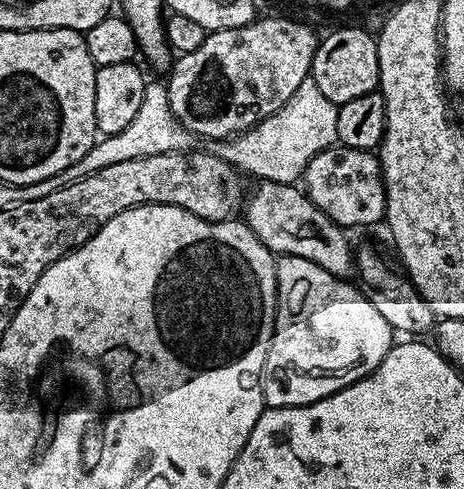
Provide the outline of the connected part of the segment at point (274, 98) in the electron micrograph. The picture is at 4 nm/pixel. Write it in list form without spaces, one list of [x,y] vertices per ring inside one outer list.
[[[283,16],[256,18],[240,28],[208,32],[205,42],[201,42],[197,50],[182,53],[174,61],[169,72],[171,77],[165,80],[169,106],[177,122],[196,138],[203,139],[204,136],[207,142],[234,138],[281,110],[281,106],[293,98],[293,90],[308,79],[316,43],[317,35],[309,25],[286,20]]]

